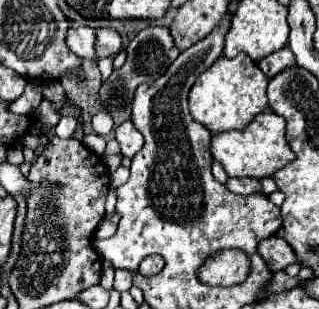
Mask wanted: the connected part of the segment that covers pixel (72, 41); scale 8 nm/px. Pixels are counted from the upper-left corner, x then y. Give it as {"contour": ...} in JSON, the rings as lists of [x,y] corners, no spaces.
{"contour":[[[71,20],[71,30],[67,30],[67,44],[79,56],[91,62],[97,62],[95,54],[95,30],[81,26],[79,22]]]}

